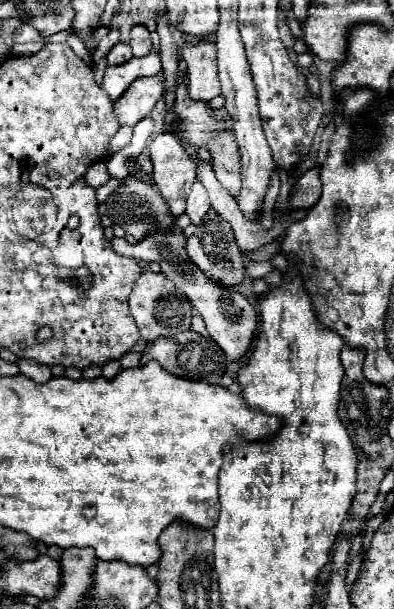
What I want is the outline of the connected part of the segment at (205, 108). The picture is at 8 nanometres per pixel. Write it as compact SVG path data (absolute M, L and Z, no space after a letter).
M183 85L177 89L175 115L177 115L177 123L181 123L181 133L177 131L177 127L175 127L173 133L179 135L183 141L187 141L191 147L195 147L195 149L205 147L209 151L211 167L213 167L213 173L215 173L217 181L231 193L233 199L237 199L237 195L241 191L241 151L237 147L237 139L225 127L225 121L215 117L215 109L211 109L209 103L193 101L189 97L187 87L183 87Z

